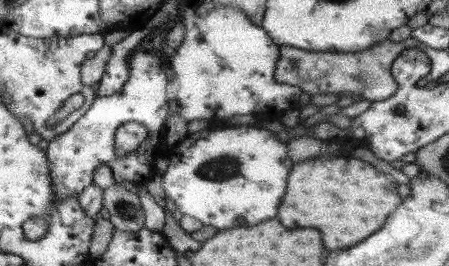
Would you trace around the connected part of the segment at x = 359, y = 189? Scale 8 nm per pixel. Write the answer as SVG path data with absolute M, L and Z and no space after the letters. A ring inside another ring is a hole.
M315 157L305 162L299 162L292 166L287 180L287 194L279 206L277 218L287 228L319 228L323 236L323 244L327 250L341 250L351 244L357 244L361 240L371 236L383 226L383 222L400 204L402 199L397 193L397 182L389 180L383 172L379 172L375 166L367 161L352 158Z

